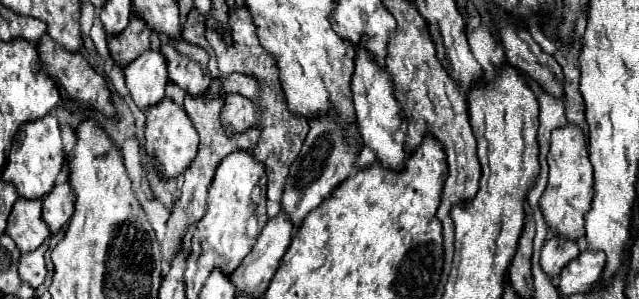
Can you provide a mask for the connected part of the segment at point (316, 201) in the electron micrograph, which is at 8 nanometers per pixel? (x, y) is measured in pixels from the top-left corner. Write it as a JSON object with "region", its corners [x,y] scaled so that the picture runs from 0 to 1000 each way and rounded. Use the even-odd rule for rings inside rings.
{"region":[[[529,391],[523,398],[504,398],[504,411],[485,411],[485,438],[479,452],[479,472],[466,512],[466,532],[454,552],[454,585],[448,599],[448,625],[438,666],[438,699],[454,726],[460,759],[469,759],[476,726],[498,692],[554,565],[563,498],[567,498],[567,465],[560,452],[557,418],[551,425],[554,465],[541,465],[535,438],[529,438]]]}

